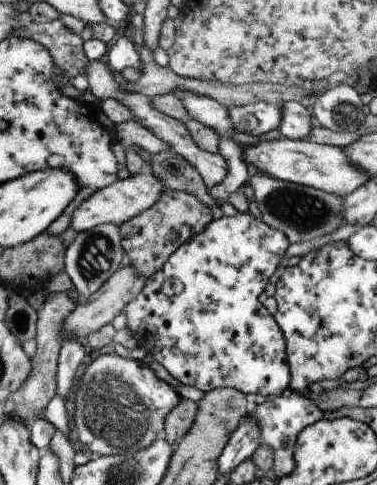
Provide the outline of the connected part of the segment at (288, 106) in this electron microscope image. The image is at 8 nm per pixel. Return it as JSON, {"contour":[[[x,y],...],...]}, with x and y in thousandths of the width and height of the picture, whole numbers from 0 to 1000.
{"contour":[[[764,208],[743,221],[740,272],[751,285],[812,285],[836,254],[828,239],[785,208]]]}

